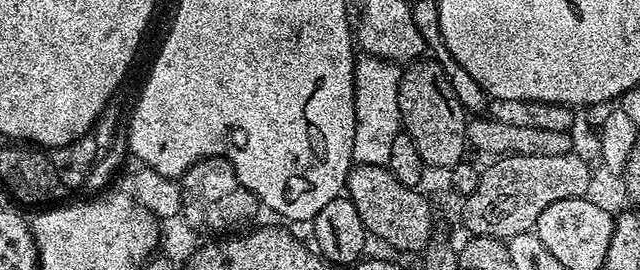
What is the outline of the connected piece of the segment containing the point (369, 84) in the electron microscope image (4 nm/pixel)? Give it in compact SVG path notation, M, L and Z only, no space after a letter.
M362 55L353 66L353 89L355 90L355 138L353 139L353 159L367 166L388 165L391 158L391 142L402 135L399 110L399 84L402 69L391 60L380 60L378 56Z

